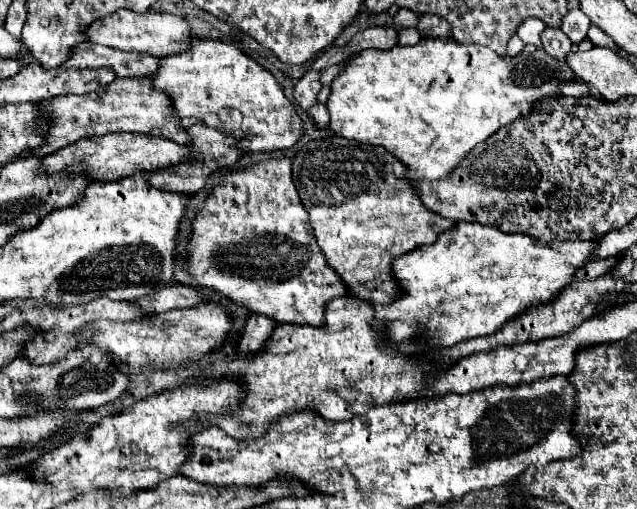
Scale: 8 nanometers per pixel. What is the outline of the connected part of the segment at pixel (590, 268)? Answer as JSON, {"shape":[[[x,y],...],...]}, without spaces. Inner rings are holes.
{"shape":[[[617,255],[601,259],[601,261],[589,261],[583,269],[579,269],[575,273],[575,279],[595,279],[599,275],[607,275],[607,271],[613,269],[613,265],[617,265],[617,263],[619,263]]]}

